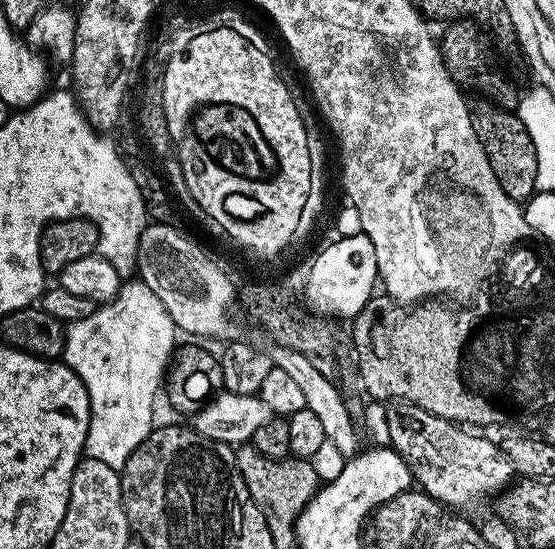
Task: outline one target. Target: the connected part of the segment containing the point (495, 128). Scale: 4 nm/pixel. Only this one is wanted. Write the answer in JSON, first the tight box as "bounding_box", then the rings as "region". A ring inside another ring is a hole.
{"bounding_box":[473,99,537,203],"region":[[[483,99],[473,109],[475,130],[483,144],[485,155],[489,159],[489,167],[493,167],[493,175],[497,175],[497,183],[501,183],[501,191],[509,195],[509,199],[526,203],[535,196],[537,190],[537,151],[533,147],[533,139],[529,139],[529,131],[525,131],[525,123],[514,113],[506,113],[498,109],[499,105]]]}

